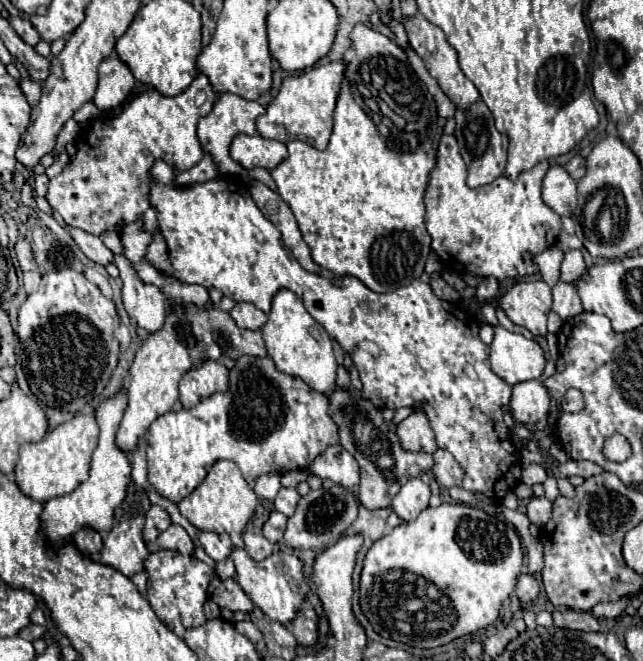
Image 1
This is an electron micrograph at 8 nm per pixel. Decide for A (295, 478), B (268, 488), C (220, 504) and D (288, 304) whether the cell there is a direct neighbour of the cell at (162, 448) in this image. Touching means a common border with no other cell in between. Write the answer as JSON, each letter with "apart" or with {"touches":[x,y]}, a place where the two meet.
{"A":{"touches":[294,469]},"B":{"touches":[264,474]},"C":{"touches":[210,468]},"D":{"touches":[295,376]}}

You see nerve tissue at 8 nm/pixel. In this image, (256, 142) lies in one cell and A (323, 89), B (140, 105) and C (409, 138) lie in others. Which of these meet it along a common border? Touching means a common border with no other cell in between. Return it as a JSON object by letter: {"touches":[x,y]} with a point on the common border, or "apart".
{"A":{"touches":[271,139]},"B":"apart","C":{"touches":[281,160]}}

